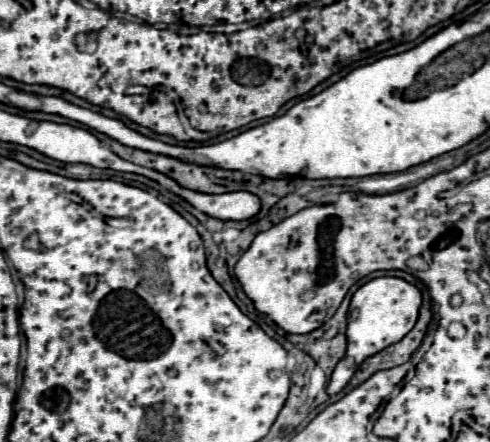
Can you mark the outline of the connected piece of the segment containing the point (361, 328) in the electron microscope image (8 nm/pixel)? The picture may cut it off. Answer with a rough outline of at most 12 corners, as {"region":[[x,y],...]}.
{"region":[[400,277],[370,279],[348,307],[346,357],[336,395],[366,357],[416,325],[420,289]]}

